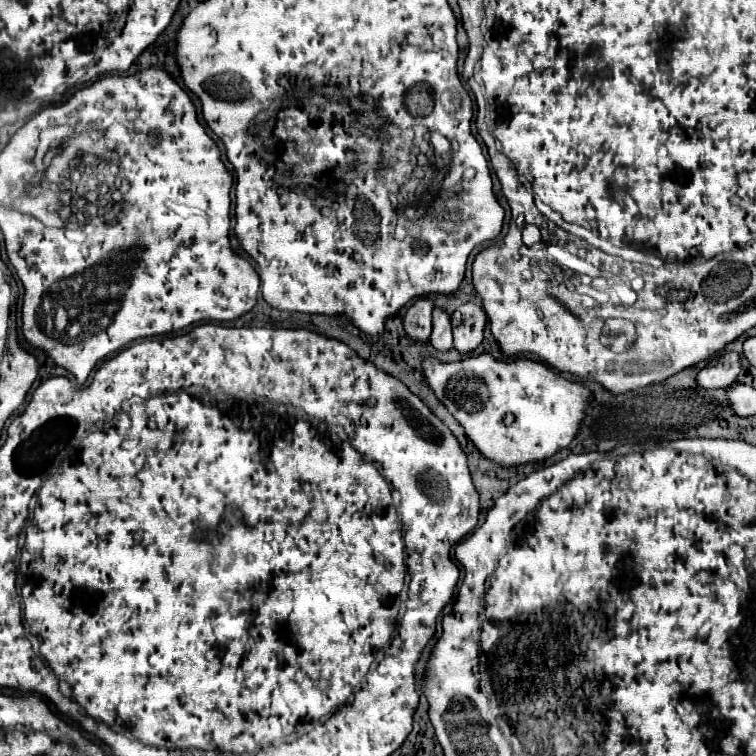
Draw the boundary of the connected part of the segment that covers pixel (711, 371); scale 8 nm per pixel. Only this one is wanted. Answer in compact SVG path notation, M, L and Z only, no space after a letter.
M723 352L711 360L709 366L701 368L697 374L697 384L705 390L731 386L741 372L741 358L737 352Z

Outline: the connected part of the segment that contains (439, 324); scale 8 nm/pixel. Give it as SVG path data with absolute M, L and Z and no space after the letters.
M441 308L433 310L433 332L431 332L429 342L437 352L447 352L453 348L453 334L451 334L449 316Z

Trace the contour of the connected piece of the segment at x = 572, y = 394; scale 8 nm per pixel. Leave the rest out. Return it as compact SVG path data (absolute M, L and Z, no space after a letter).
M491 354L467 356L459 362L425 362L425 376L435 396L467 430L467 436L489 460L501 466L551 458L575 438L589 392L535 360L499 362Z

